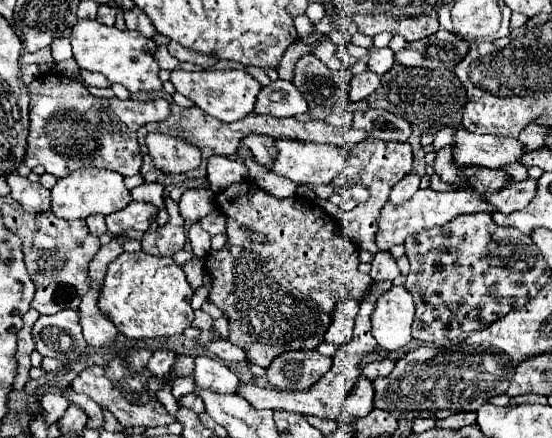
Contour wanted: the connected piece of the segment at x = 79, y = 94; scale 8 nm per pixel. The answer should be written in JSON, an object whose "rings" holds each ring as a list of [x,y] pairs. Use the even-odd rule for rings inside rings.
{"rings":[[[45,73],[29,85],[29,135],[23,163],[27,167],[41,165],[55,177],[67,177],[81,167],[109,169],[123,175],[123,167],[141,167],[143,155],[137,145],[137,129],[149,121],[169,117],[169,103],[155,99],[149,103],[121,101],[117,97],[93,97],[79,81],[61,73]]]}

